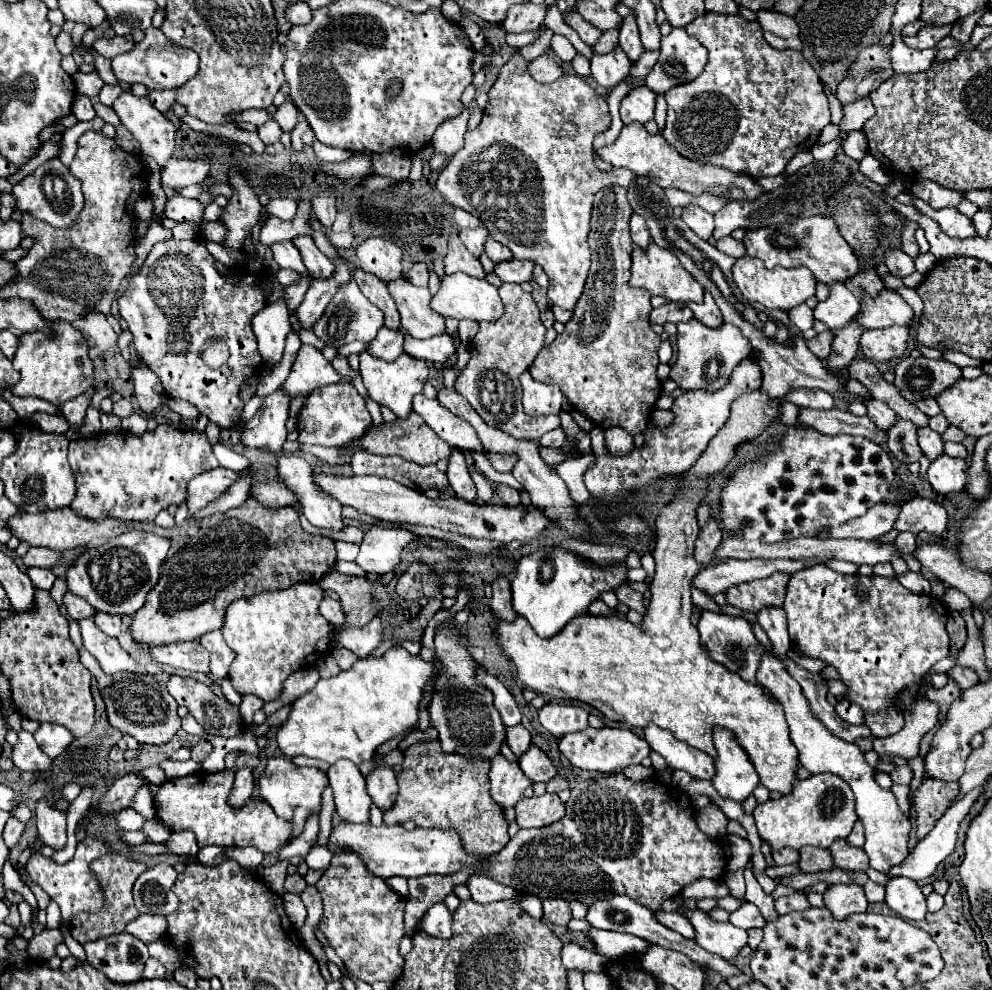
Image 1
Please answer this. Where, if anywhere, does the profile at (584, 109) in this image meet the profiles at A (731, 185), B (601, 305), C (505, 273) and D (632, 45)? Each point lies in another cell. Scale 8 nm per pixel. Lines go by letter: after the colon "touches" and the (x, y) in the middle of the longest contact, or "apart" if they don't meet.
A: touches (627, 169)
B: touches (587, 236)
C: touches (524, 258)
D: apart

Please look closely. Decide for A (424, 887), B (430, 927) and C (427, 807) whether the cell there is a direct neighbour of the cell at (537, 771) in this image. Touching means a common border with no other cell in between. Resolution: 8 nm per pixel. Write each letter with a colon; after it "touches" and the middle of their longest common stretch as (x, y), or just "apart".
A: apart
B: apart
C: apart

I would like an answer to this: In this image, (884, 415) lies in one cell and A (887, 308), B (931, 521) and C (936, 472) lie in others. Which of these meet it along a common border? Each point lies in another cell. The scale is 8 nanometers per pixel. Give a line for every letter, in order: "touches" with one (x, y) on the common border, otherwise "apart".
A: apart
B: apart
C: apart

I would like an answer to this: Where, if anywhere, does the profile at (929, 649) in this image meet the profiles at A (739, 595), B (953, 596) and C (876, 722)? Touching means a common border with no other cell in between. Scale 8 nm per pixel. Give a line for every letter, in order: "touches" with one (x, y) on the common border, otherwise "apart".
A: touches (785, 590)
B: touches (945, 605)
C: touches (880, 711)

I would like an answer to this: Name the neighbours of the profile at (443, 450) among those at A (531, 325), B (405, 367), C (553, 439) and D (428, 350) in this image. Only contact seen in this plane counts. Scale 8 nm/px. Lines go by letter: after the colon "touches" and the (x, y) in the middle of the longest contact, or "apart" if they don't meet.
A: apart
B: touches (404, 418)
C: apart
D: apart

